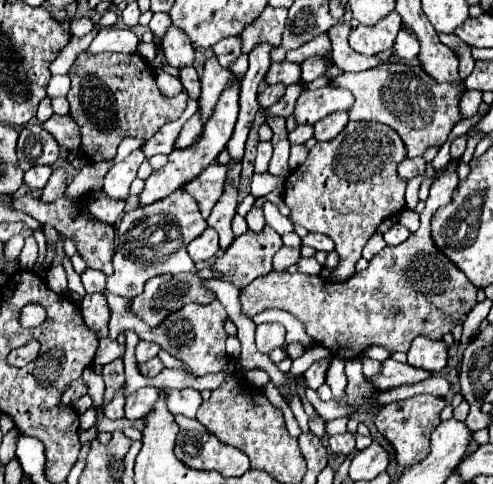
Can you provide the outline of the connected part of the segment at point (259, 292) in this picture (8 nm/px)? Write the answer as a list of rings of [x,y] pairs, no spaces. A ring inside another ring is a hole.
[[[451,160],[445,172],[431,184],[425,210],[421,212],[421,228],[403,244],[385,246],[369,262],[367,270],[345,282],[273,270],[245,286],[241,294],[243,314],[253,318],[267,308],[287,310],[305,326],[309,338],[343,360],[357,358],[371,344],[385,346],[389,352],[407,352],[415,336],[441,340],[477,304],[477,288],[433,246],[429,234],[433,212],[449,204],[457,182],[457,160]]]

